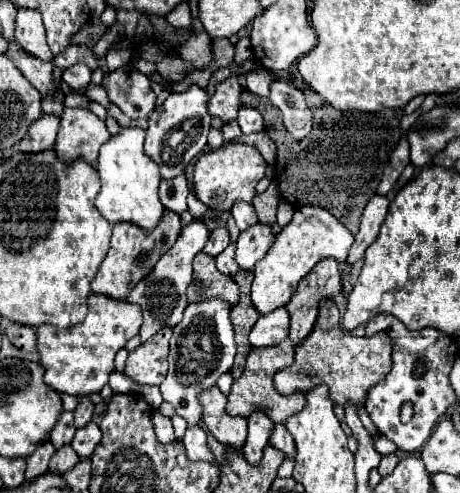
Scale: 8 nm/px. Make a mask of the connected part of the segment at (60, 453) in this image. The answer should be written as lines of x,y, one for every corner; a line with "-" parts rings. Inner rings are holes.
63,446
63,450
57,450
57,454
49,462
49,472
53,474
65,474
79,462
79,456
71,446

